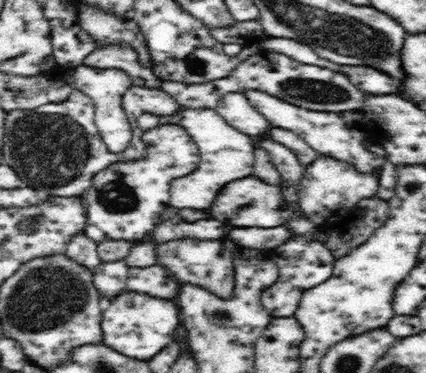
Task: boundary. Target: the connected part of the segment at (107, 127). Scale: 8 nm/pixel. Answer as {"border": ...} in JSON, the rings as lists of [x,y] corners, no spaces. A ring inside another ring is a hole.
{"border":[[[85,64],[77,66],[73,77],[75,77],[77,90],[88,95],[96,105],[95,124],[97,124],[108,150],[119,153],[119,151],[127,149],[132,139],[132,127],[123,107],[123,95],[129,87],[134,85],[131,81],[132,77],[126,71],[120,69],[99,69]]]}

